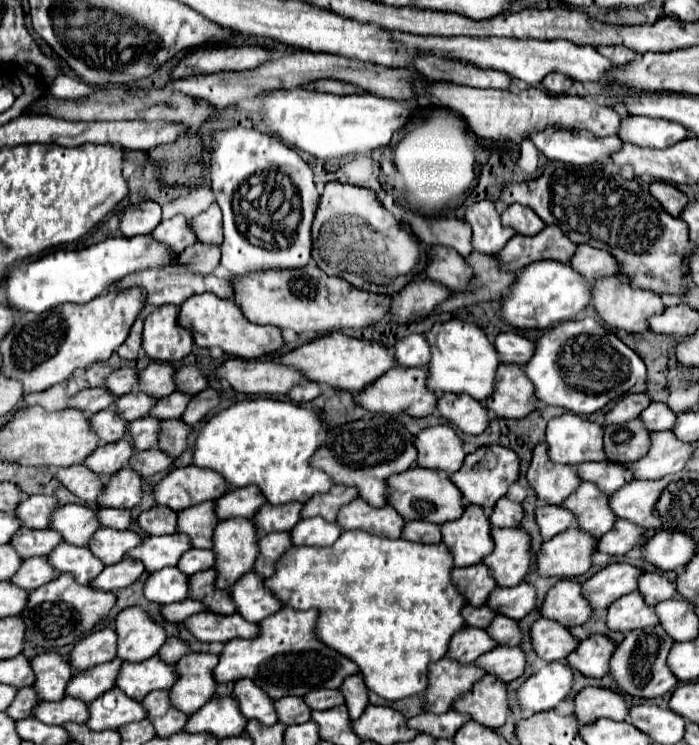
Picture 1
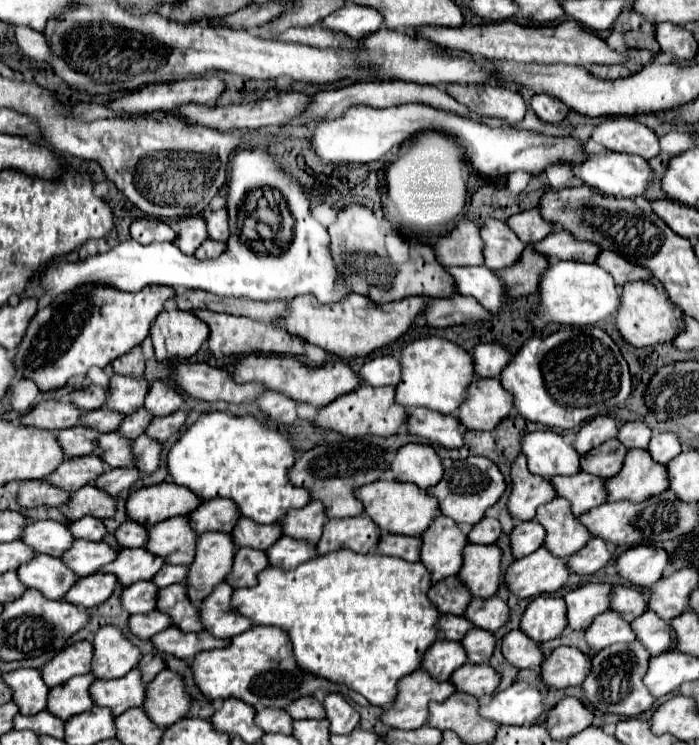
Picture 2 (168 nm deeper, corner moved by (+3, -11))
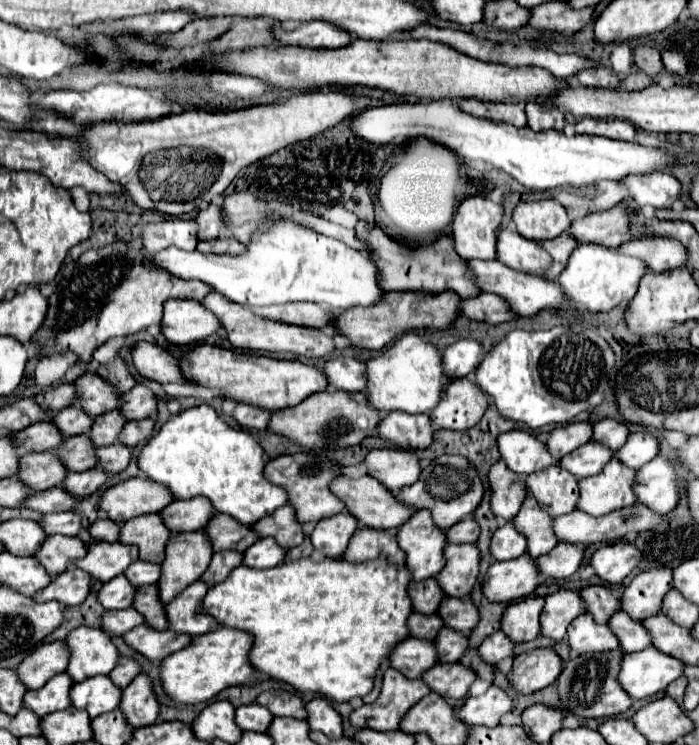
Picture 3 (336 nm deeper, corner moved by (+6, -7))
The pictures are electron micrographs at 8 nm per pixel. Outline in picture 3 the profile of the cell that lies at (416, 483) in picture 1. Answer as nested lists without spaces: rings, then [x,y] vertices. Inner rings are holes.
[[[339,475],[335,481],[333,481],[333,493],[339,495],[339,499],[345,501],[347,509],[351,515],[355,515],[359,519],[361,525],[365,527],[371,527],[371,529],[399,529],[403,523],[407,523],[413,513],[417,511],[413,505],[407,505],[407,503],[401,503],[385,485],[381,485],[375,477],[371,475],[363,475],[359,479],[349,479],[345,475]]]

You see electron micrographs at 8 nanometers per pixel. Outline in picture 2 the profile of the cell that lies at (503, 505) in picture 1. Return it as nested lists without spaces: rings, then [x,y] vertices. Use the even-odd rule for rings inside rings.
[[[484,517],[468,533],[468,541],[470,543],[482,543],[482,545],[496,543],[498,537],[500,537],[500,521],[498,519],[490,519],[490,517]]]

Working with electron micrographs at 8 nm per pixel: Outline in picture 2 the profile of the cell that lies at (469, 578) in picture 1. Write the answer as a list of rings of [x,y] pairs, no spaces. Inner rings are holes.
[[[448,577],[430,587],[428,599],[434,603],[438,613],[464,615],[464,609],[468,607],[472,595],[462,583],[458,583],[458,579]]]

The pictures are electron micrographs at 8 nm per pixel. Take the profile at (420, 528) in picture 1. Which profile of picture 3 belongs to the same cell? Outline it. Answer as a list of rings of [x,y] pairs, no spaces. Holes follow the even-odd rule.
[[[361,527],[361,531],[357,531],[357,535],[353,535],[353,539],[349,543],[349,551],[343,555],[343,559],[361,563],[361,561],[367,561],[367,559],[373,559],[379,555],[393,559],[393,563],[397,563],[397,565],[405,563],[405,553],[397,545],[395,531],[379,531],[379,529]]]

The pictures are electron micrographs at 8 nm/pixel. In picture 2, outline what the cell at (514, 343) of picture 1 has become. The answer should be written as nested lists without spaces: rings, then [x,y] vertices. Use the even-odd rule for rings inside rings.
[[[484,343],[472,349],[472,361],[474,361],[474,375],[500,377],[500,371],[510,361],[510,353],[498,343]]]

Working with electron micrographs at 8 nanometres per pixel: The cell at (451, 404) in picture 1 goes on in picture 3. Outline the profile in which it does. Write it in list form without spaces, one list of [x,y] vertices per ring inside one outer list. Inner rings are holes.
[[[391,411],[379,423],[379,437],[397,443],[403,449],[425,449],[435,439],[435,429],[429,415],[409,415]]]

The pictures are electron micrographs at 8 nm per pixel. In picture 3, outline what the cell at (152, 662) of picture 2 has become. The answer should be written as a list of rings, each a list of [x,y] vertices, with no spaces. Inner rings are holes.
[[[121,657],[117,667],[109,673],[109,677],[113,677],[113,683],[119,683],[119,687],[125,687],[131,683],[131,679],[135,679],[141,673],[141,665],[131,659],[131,657]]]

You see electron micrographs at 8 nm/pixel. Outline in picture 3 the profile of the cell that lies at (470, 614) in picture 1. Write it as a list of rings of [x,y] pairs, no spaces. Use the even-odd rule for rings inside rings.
[[[413,613],[409,617],[409,629],[413,637],[421,637],[421,639],[435,639],[437,633],[443,627],[443,619],[439,615],[423,615],[423,613]]]

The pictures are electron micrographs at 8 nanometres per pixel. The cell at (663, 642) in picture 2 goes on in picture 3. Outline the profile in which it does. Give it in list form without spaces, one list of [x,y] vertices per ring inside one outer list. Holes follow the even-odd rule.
[[[617,611],[613,619],[609,619],[609,627],[613,627],[621,647],[625,651],[643,651],[645,647],[653,645],[651,633],[645,629],[645,625],[633,617],[629,617],[625,611]]]

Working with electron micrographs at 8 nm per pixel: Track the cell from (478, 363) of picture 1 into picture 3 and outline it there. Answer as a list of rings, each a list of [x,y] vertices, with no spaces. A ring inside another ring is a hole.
[[[407,333],[393,343],[381,357],[367,361],[367,391],[369,403],[379,411],[407,411],[407,413],[431,413],[441,401],[445,369],[443,353],[423,341],[417,333]]]

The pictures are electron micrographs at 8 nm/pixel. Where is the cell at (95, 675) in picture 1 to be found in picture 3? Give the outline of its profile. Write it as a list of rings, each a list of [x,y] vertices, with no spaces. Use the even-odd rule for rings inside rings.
[[[59,673],[53,679],[49,679],[45,687],[37,691],[27,691],[25,707],[35,711],[39,717],[67,709],[71,705],[71,699],[69,699],[71,687],[73,687],[73,679],[65,673]]]

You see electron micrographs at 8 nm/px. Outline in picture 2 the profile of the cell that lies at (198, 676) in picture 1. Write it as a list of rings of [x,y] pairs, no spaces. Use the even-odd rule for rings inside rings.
[[[170,669],[160,671],[156,679],[146,685],[142,709],[158,727],[170,727],[180,721],[190,709],[190,697],[184,691],[182,677]]]

